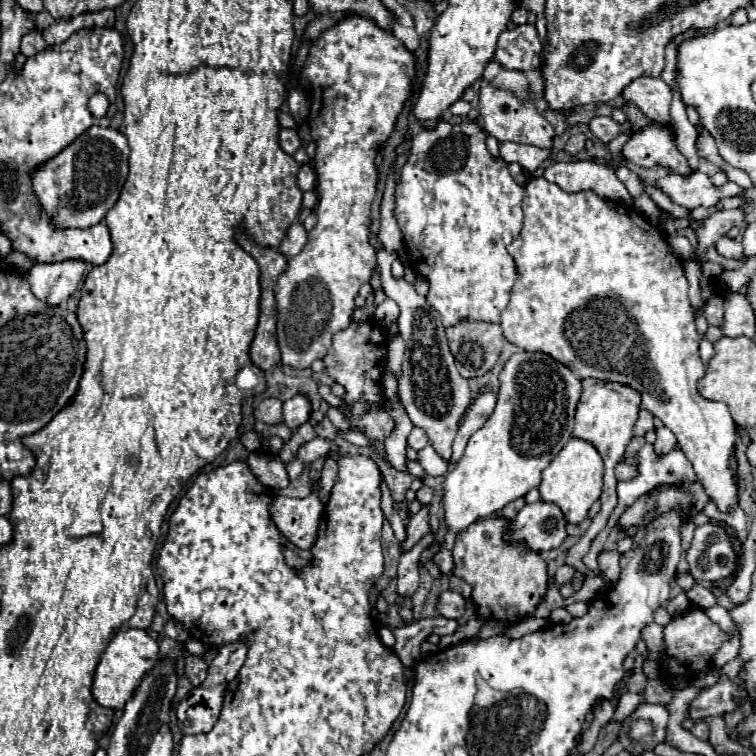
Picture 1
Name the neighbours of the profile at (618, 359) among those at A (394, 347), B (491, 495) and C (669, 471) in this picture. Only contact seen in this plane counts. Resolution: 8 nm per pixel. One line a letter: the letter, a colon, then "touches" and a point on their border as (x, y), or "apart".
A: apart
B: touches (555, 359)
C: touches (688, 460)

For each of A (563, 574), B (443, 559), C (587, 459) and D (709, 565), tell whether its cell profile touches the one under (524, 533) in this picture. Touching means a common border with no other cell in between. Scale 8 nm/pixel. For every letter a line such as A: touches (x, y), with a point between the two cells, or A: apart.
A: apart
B: apart
C: touches (558, 506)
D: apart

